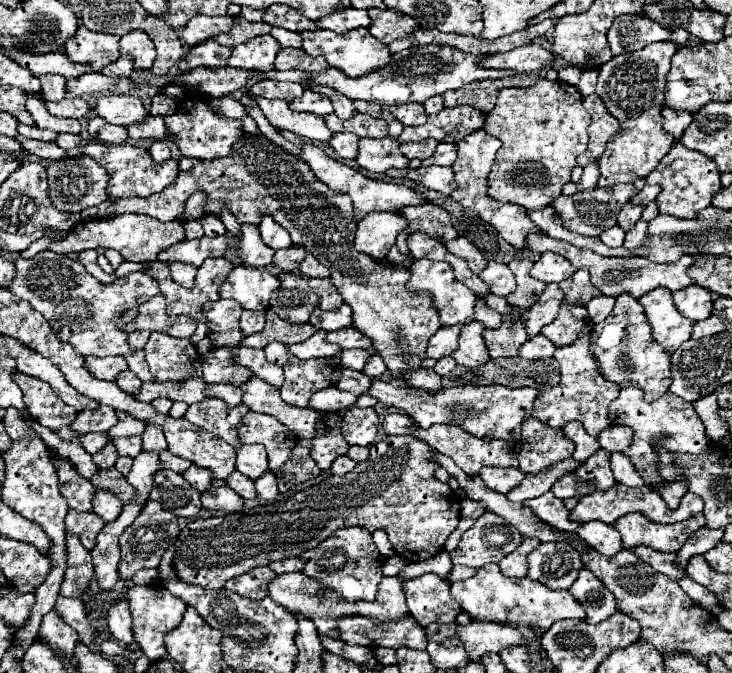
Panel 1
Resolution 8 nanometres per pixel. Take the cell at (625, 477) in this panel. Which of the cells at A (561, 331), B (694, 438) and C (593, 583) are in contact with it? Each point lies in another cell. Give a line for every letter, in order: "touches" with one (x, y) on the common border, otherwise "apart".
A: apart
B: touches (634, 467)
C: apart

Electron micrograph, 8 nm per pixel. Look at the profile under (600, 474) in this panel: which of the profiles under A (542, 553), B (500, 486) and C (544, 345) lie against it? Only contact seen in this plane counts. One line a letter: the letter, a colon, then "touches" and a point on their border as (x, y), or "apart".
A: apart
B: apart
C: apart

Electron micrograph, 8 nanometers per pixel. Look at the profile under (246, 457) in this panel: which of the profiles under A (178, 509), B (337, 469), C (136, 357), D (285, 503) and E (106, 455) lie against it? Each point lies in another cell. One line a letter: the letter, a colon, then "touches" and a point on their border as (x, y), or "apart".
A: apart
B: apart
C: apart
D: apart
E: apart

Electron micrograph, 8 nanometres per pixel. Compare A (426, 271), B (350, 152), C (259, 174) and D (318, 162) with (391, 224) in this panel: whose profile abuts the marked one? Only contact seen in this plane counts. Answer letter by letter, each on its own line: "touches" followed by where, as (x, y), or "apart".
A: apart
B: apart
C: touches (358, 249)
D: touches (378, 210)

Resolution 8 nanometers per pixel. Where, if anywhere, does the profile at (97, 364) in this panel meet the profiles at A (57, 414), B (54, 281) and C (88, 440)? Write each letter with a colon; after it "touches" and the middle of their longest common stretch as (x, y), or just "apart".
A: apart
B: touches (104, 356)
C: apart

